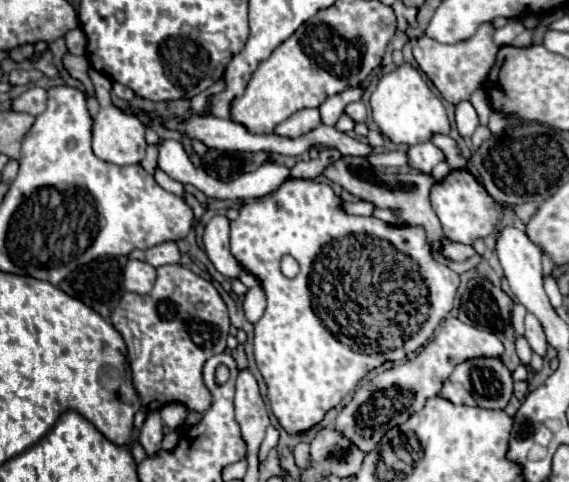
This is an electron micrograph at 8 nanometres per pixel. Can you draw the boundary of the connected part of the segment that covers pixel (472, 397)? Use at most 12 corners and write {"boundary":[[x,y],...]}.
{"boundary":[[500,357],[458,363],[442,385],[456,405],[504,409],[512,375]]}

